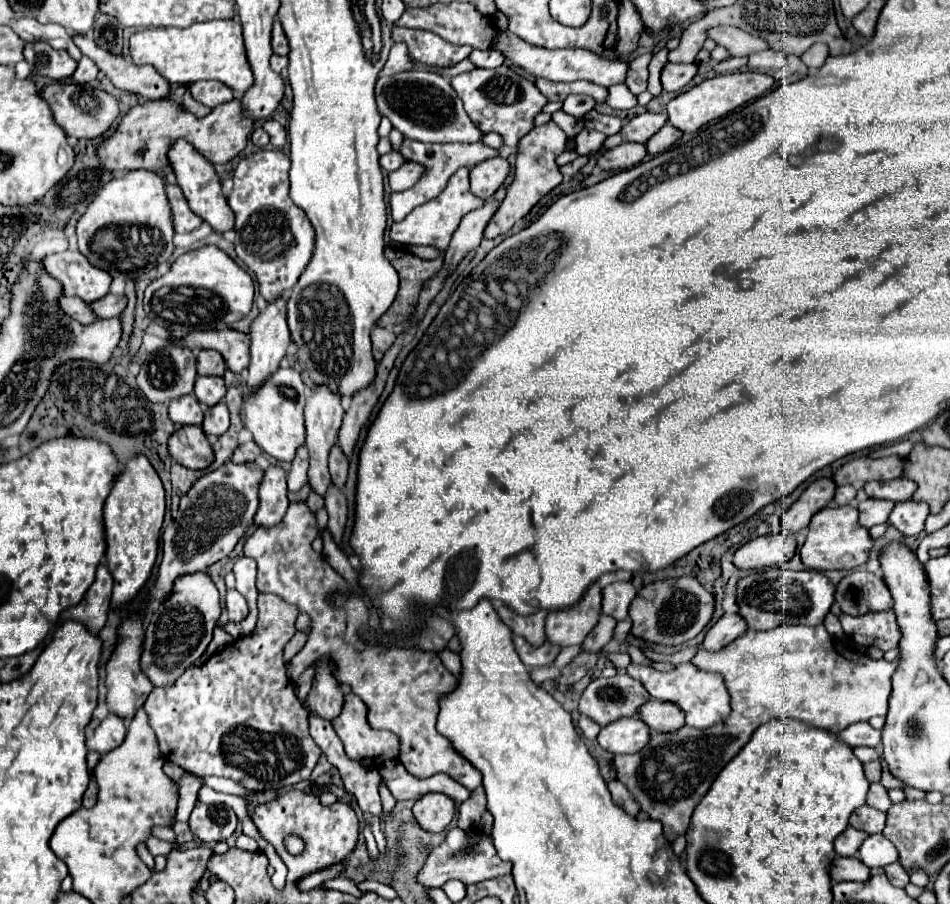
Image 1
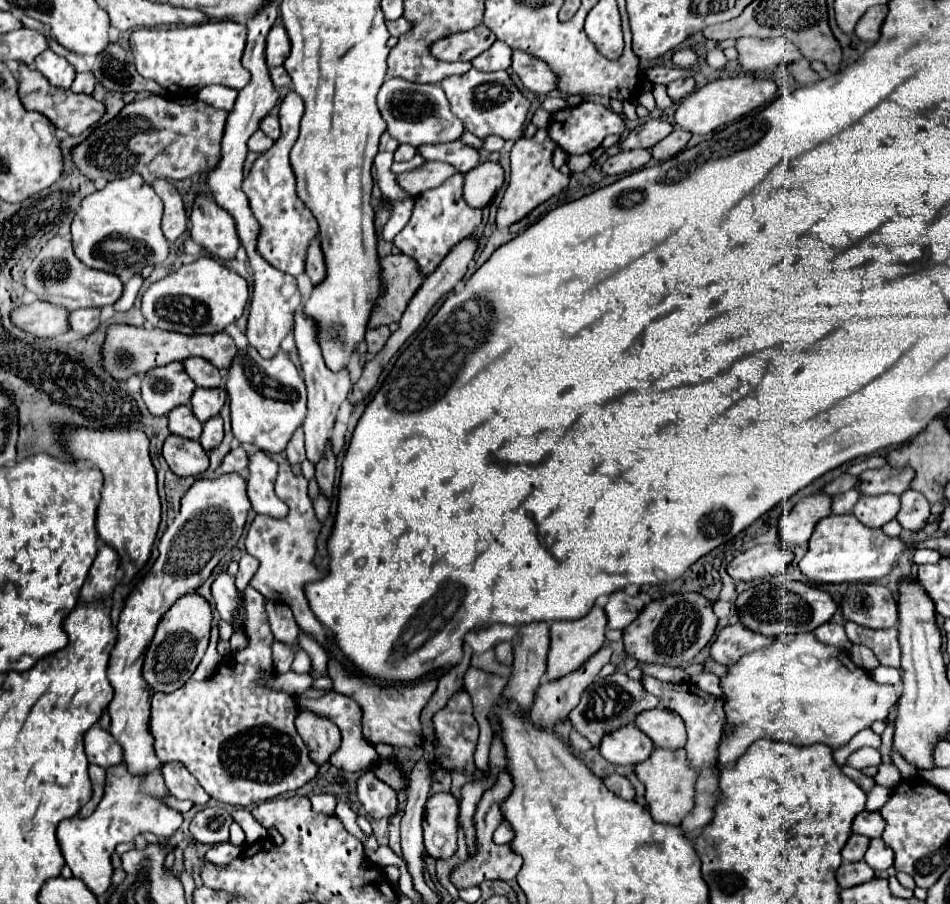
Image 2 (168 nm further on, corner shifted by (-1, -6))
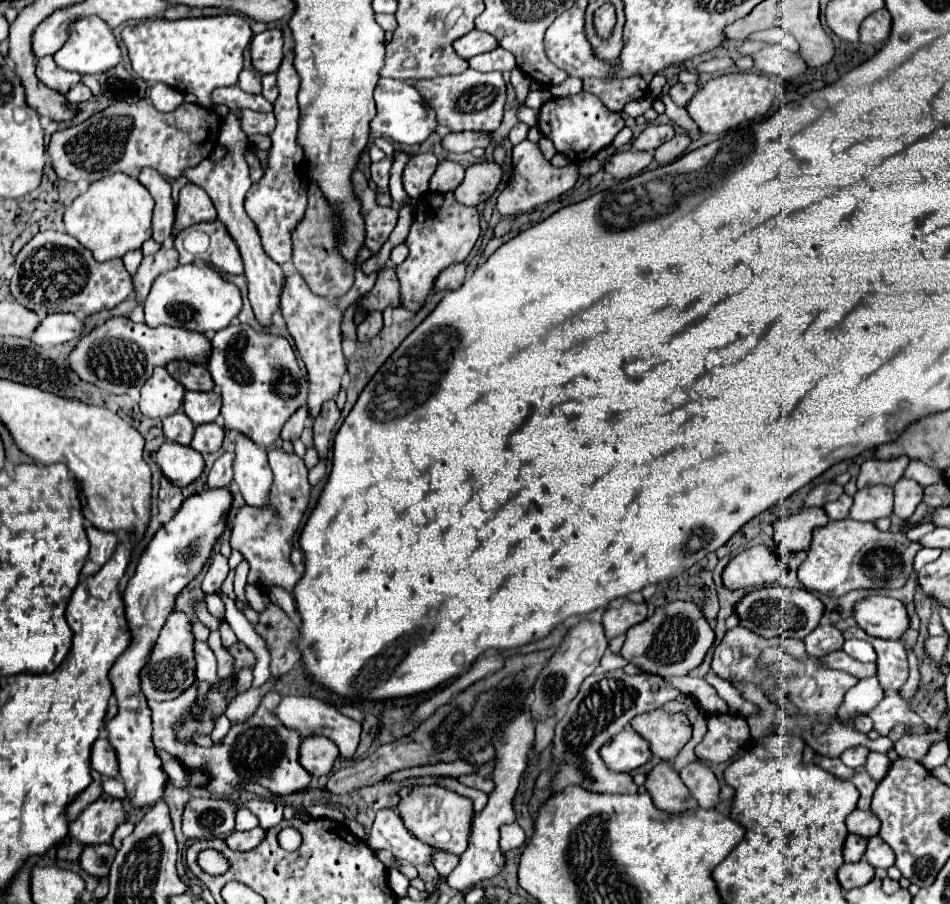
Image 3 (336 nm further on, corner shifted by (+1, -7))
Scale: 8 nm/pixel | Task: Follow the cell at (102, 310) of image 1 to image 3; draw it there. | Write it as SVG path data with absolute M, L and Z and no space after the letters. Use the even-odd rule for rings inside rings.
M57 313L41 319L37 331L33 331L29 341L37 347L47 347L77 339L81 335L83 335L83 321L79 317L69 313Z

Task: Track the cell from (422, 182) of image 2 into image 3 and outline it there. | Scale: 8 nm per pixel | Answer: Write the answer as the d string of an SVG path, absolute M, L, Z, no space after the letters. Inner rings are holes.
M441 161L437 171L431 177L431 191L435 193L449 193L463 181L465 169L453 161Z

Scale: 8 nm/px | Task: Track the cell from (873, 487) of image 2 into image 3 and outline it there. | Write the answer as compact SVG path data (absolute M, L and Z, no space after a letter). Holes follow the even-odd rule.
M901 455L897 459L887 459L887 461L869 459L861 465L861 473L857 477L857 487L863 489L869 485L877 485L877 483L895 485L903 477L903 471L907 465L909 465L907 455Z

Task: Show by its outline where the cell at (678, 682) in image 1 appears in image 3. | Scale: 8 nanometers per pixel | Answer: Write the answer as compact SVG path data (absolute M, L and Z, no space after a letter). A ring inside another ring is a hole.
M695 759L687 767L683 767L679 775L681 775L685 787L691 791L691 795L697 799L699 807L709 809L719 803L721 785L707 763L701 763L699 759Z

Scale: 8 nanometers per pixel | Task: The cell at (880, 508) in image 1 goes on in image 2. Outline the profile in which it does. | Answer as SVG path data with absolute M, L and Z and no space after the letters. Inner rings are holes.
M881 494L881 496L861 496L853 508L853 514L861 524L869 528L881 528L889 520L893 520L899 512L899 496Z

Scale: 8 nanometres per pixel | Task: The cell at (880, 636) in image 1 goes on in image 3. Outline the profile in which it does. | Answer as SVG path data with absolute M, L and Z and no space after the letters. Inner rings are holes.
M851 627L843 631L845 639L865 639L873 645L873 649L877 651L877 661L879 661L879 673L877 679L883 687L885 693L891 691L899 691L907 677L909 677L909 665L907 665L907 653L901 641L885 641L885 639L877 639L867 635L863 629L859 627Z

